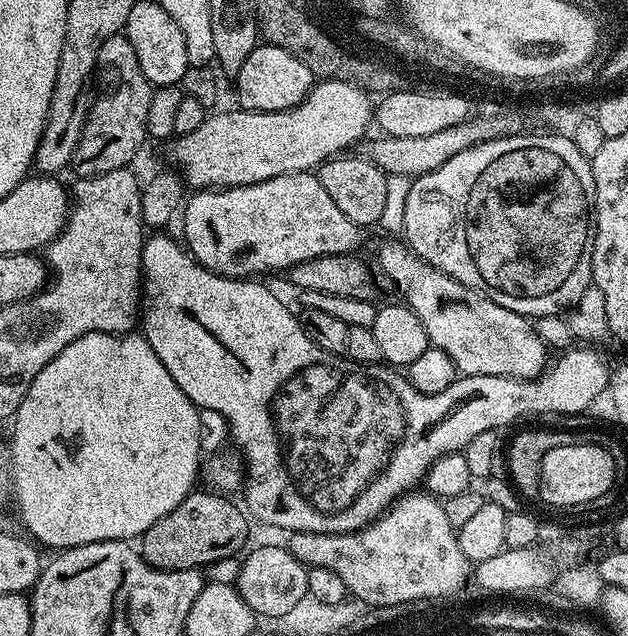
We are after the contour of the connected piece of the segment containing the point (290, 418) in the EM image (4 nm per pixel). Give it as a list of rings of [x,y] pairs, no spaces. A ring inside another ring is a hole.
[[[156,232],[147,239],[140,252],[142,267],[142,333],[144,339],[154,348],[158,360],[166,364],[166,372],[174,376],[174,384],[186,392],[186,396],[201,411],[213,410],[224,417],[228,430],[232,433],[232,442],[240,449],[242,459],[242,495],[243,505],[253,519],[265,522],[268,526],[277,526],[283,532],[314,532],[315,534],[349,534],[361,530],[374,518],[380,515],[401,497],[411,491],[416,481],[423,479],[428,469],[439,460],[443,454],[454,454],[463,451],[465,446],[487,430],[499,431],[500,426],[508,426],[515,418],[523,414],[580,414],[596,397],[603,395],[608,389],[610,366],[604,363],[599,349],[588,344],[576,344],[565,349],[560,354],[556,366],[549,365],[541,370],[538,378],[507,378],[506,376],[478,376],[465,374],[453,378],[451,384],[442,388],[436,394],[424,394],[411,380],[407,373],[401,372],[395,366],[380,362],[356,362],[350,357],[331,354],[322,348],[300,326],[299,317],[291,314],[260,280],[237,280],[213,274],[205,270],[179,241],[175,242],[168,232]]]

